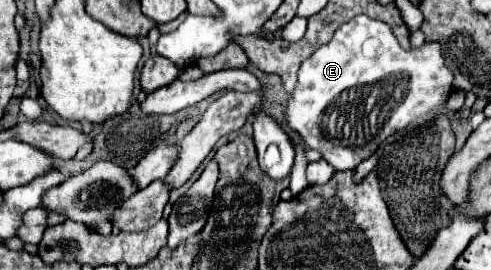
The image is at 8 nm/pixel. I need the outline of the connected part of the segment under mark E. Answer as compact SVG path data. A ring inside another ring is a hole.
M357 16L339 26L335 36L301 64L299 82L287 106L287 122L303 136L309 148L323 152L323 158L335 170L353 170L359 162L367 160L387 136L443 106L453 92L451 82L453 74L445 66L437 42L423 44L417 50L403 50L385 22Z

